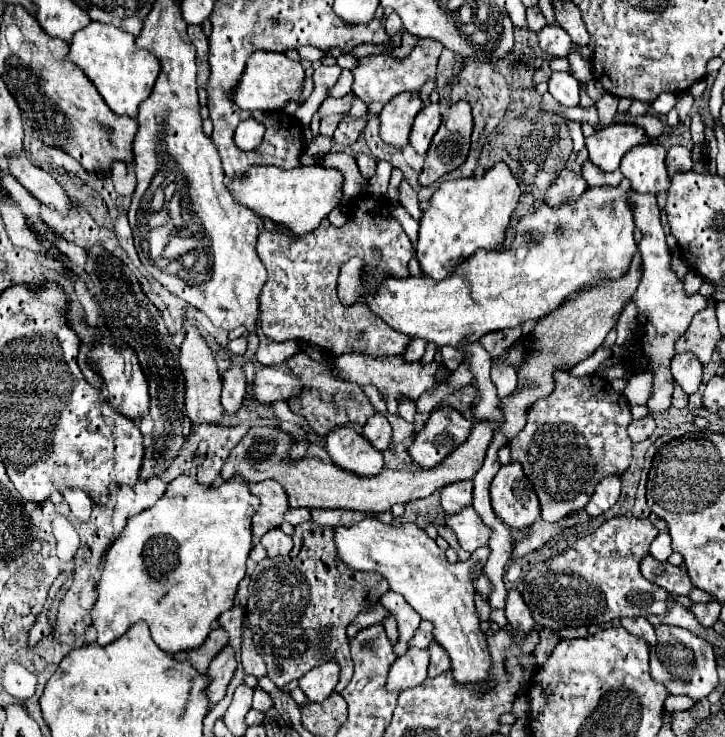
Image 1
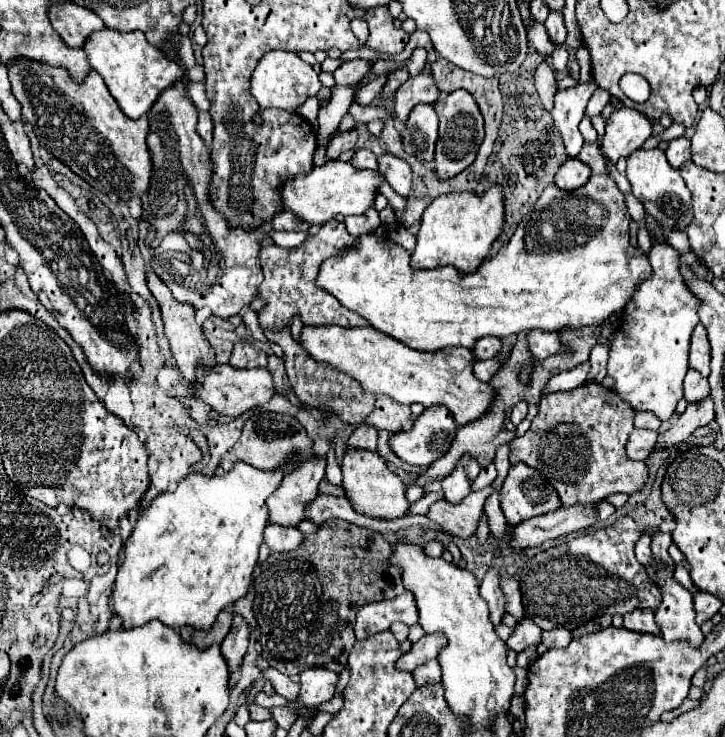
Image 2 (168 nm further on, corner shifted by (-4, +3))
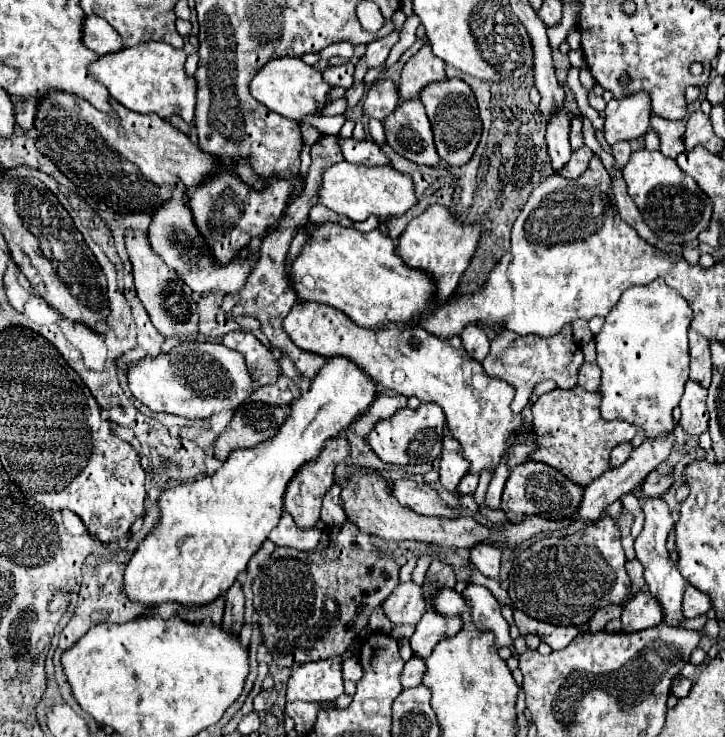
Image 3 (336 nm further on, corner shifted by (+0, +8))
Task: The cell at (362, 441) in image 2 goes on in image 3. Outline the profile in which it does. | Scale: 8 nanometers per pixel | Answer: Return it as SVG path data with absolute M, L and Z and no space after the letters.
M337 436L335 440L327 440L325 448L317 456L317 460L309 462L305 468L297 470L297 476L289 482L289 488L285 490L285 500L283 500L283 510L293 516L297 526L301 528L311 528L319 520L319 510L321 510L321 500L329 486L333 484L333 472L335 466L345 462L349 458L349 442L343 436Z

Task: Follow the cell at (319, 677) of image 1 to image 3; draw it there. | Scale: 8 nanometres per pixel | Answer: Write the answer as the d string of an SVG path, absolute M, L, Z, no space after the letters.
M341 658L301 664L293 670L287 688L287 702L327 702L339 698L343 694Z

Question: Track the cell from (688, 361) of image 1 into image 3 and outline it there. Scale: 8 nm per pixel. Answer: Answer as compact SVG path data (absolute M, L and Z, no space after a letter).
M687 380L685 384L685 392L681 396L681 426L691 432L691 434L701 434L707 430L707 408L705 408L705 400L707 400L707 390L701 388L697 382Z

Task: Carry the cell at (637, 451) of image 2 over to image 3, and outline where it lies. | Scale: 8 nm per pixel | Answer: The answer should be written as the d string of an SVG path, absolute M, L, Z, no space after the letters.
M625 442L625 444L617 446L617 448L613 448L613 452L611 452L611 466L613 466L613 468L615 468L615 466L621 466L621 464L629 458L631 450L633 450L631 442Z

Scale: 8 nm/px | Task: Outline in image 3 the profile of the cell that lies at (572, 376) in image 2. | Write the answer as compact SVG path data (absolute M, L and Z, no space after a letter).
M397 480L393 482L393 494L397 496L397 500L415 510L417 514L423 516L445 516L445 518L457 518L459 512L449 508L439 494L425 482L415 482L415 480Z

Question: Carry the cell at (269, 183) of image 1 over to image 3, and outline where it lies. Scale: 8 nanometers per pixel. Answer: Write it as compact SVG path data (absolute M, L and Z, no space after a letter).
M341 160L325 170L323 184L317 190L317 202L327 206L329 210L337 214L345 214L355 222L365 220L369 214L375 214L377 218L393 218L405 214L415 202L413 182L409 176L399 174L391 166L363 166L363 164L349 164L347 160Z

